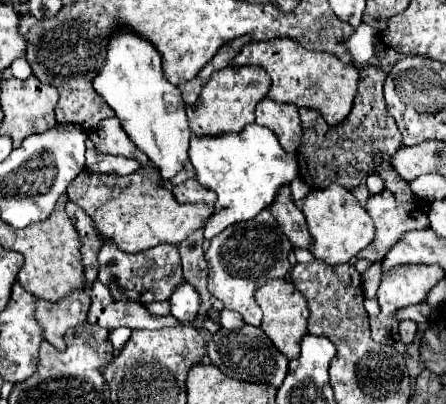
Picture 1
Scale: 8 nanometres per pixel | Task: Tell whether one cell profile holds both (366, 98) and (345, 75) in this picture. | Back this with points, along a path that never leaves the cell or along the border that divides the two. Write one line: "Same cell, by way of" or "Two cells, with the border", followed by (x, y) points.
Two cells, with the border (357, 88), (359, 84), (359, 71)

